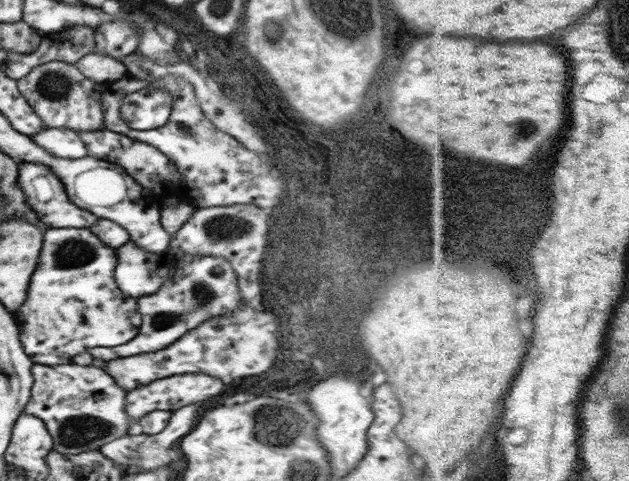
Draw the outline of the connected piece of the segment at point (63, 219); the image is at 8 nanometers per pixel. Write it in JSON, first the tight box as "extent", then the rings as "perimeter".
{"extent":[18,162,99,228],"perimeter":[[[19,162],[19,175],[18,183],[25,193],[28,207],[32,208],[38,217],[50,228],[60,227],[74,227],[74,228],[88,228],[92,227],[98,220],[99,217],[92,215],[92,213],[86,213],[82,209],[78,209],[74,203],[68,201],[66,197],[65,185],[52,173],[50,167],[38,163],[22,163]]]}

